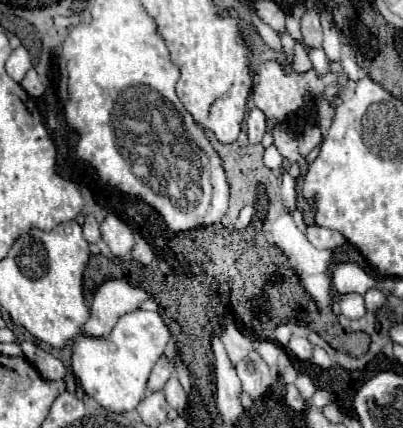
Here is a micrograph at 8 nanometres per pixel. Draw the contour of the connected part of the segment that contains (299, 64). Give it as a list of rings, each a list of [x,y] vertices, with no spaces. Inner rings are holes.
[[[295,42],[295,70],[297,72],[305,72],[311,68],[311,60],[303,48],[301,42]]]

